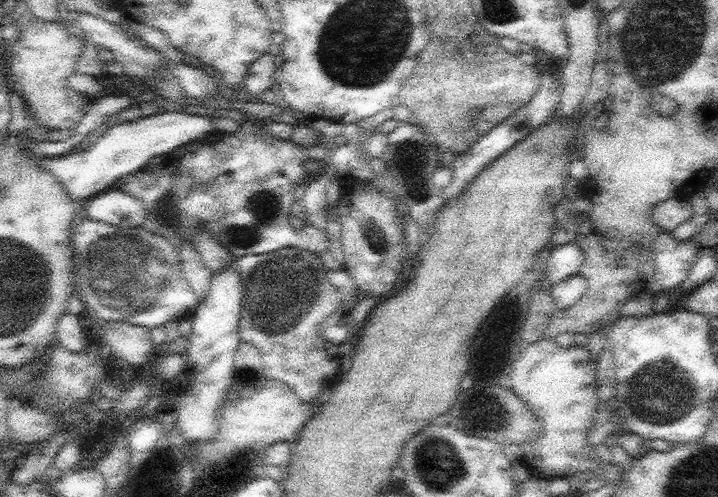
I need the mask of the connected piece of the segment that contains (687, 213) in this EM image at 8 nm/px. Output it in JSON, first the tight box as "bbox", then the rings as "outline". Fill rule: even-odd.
{"bbox":[652,197,695,233],"outline":[[[672,197],[652,210],[652,219],[663,232],[672,233],[695,215],[689,198]]]}

